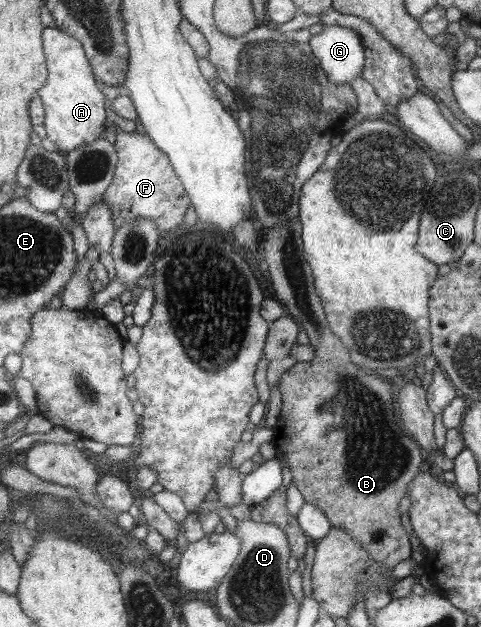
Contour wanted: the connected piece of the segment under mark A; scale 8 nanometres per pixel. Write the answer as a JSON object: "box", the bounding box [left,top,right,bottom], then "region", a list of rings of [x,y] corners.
{"box":[37,28,105,153],"region":[[[43,28],[43,52],[46,54],[46,68],[49,70],[45,85],[37,95],[44,108],[43,126],[46,137],[53,141],[57,150],[66,153],[99,138],[105,120],[105,100],[97,90],[87,56],[83,56],[82,43],[59,28]]]}

